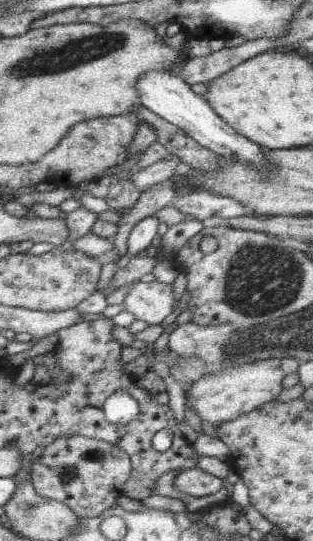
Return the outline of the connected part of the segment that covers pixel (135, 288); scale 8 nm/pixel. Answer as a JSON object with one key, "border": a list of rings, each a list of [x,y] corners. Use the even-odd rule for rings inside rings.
{"border":[[[138,280],[128,289],[122,304],[124,310],[130,311],[136,320],[146,322],[149,326],[160,325],[173,312],[172,284]]]}

